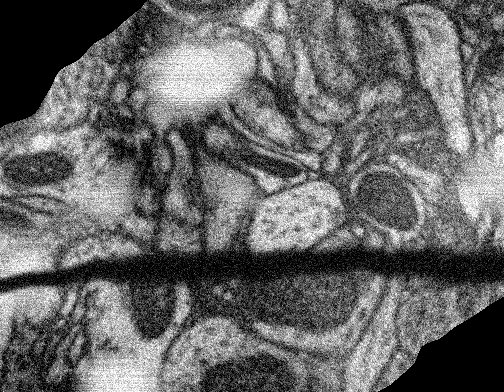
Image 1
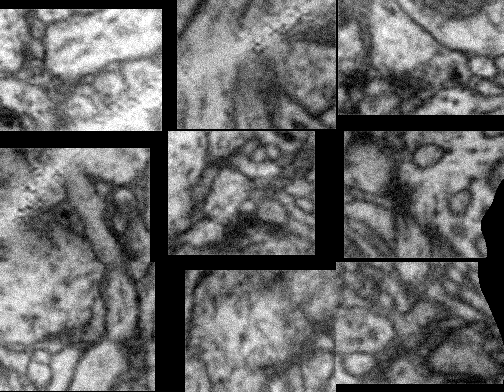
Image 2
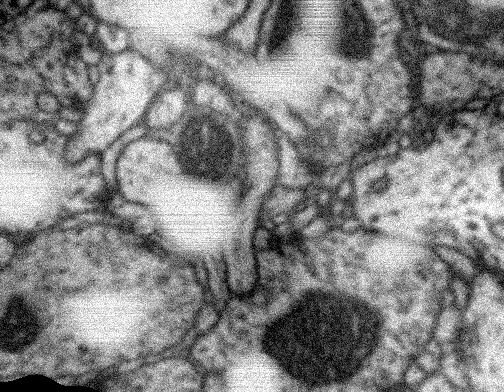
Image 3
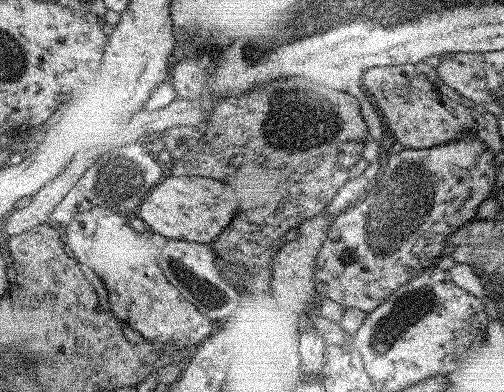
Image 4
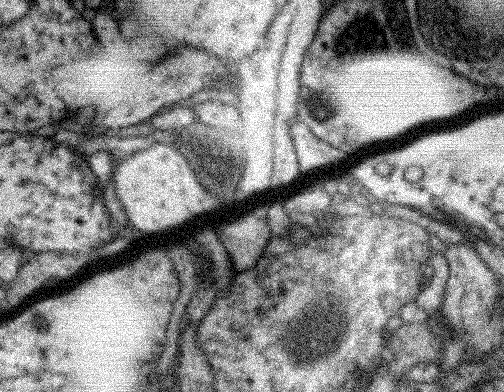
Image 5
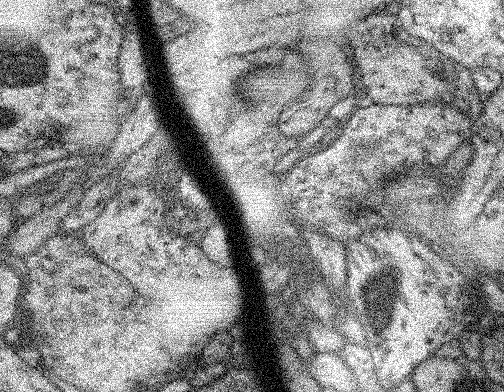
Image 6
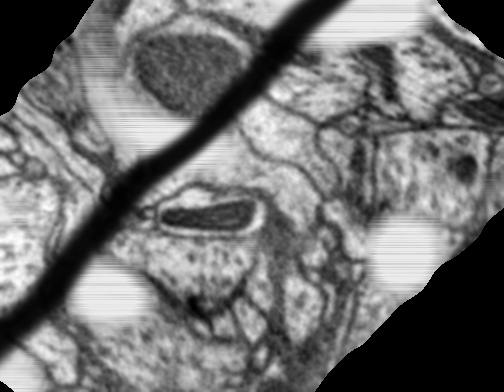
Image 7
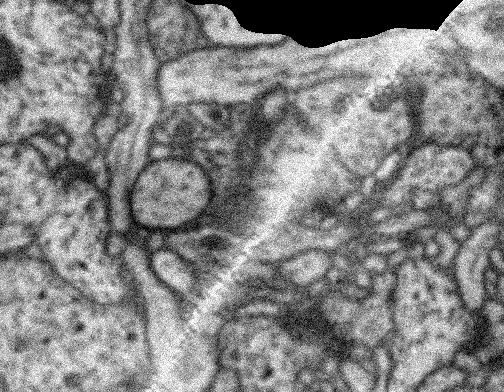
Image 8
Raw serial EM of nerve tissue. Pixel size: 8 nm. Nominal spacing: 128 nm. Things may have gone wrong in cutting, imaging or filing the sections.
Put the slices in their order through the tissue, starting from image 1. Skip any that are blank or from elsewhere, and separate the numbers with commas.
1, 7, 4, 6, 8, 2, 5, 3

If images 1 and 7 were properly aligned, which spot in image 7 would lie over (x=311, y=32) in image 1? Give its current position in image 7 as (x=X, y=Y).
(x=167, y=358)

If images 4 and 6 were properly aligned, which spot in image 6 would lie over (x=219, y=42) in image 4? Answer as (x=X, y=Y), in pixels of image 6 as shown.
(x=181, y=36)

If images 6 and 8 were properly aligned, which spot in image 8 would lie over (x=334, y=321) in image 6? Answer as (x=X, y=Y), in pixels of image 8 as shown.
(x=357, y=338)

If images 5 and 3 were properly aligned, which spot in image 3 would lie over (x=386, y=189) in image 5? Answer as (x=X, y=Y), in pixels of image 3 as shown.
(x=376, y=208)

